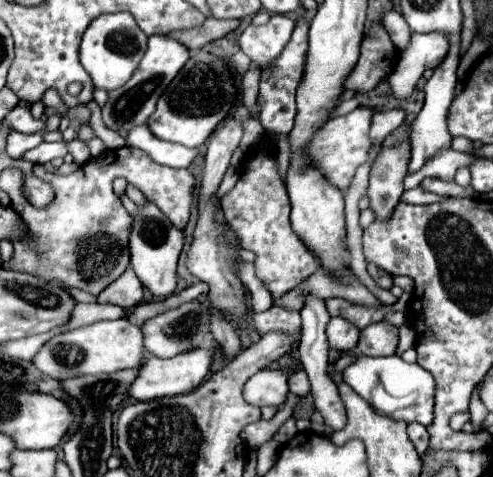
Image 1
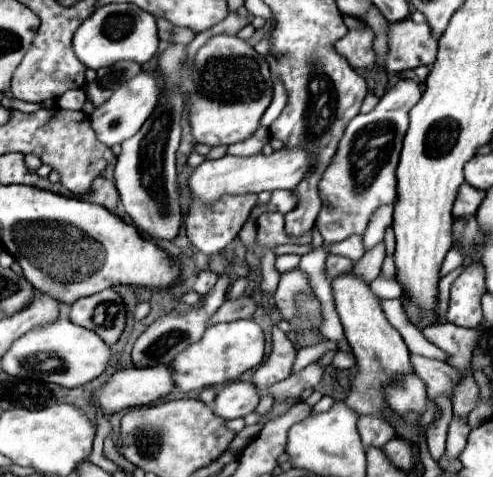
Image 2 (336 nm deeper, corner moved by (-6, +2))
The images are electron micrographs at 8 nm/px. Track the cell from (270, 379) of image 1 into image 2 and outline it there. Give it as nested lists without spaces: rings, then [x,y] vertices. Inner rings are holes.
[[[236,380],[236,382],[230,382],[220,388],[212,410],[218,416],[222,416],[224,420],[244,418],[256,410],[258,402],[260,402],[260,396],[258,396],[256,384]]]

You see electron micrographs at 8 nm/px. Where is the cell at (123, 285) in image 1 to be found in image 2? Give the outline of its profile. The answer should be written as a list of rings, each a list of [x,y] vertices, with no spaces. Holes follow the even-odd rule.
[[[112,288],[76,300],[68,316],[74,324],[96,332],[108,346],[114,346],[126,328],[126,306]]]

